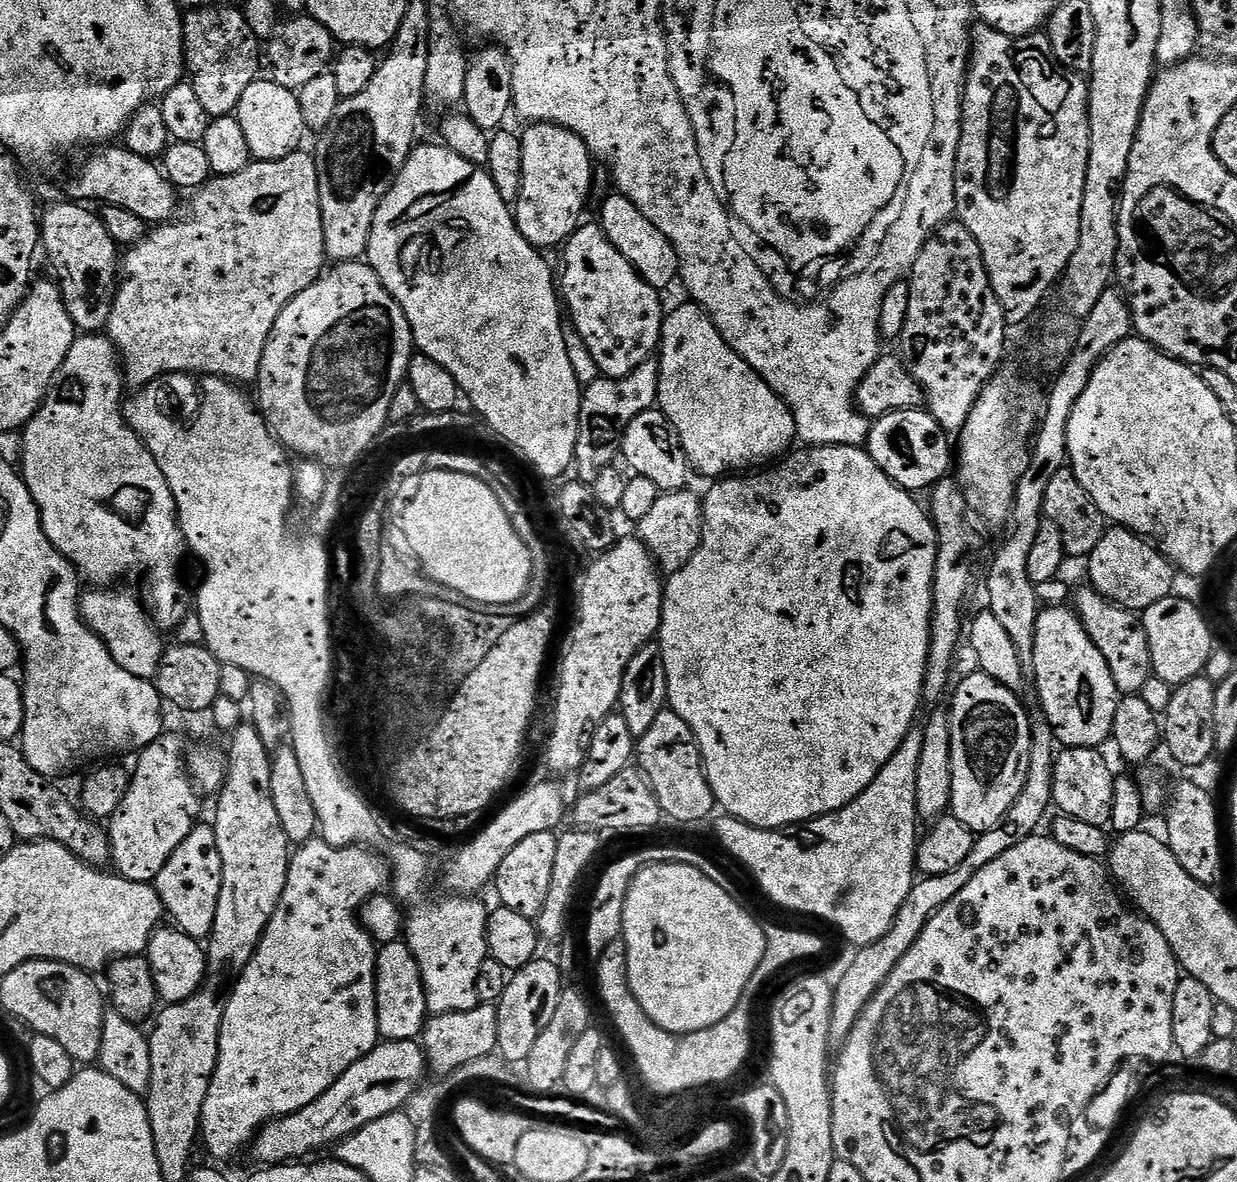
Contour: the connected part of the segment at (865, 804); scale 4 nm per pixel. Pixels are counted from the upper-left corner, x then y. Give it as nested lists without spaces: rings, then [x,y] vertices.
[[[910,731],[906,734],[902,746],[898,746],[898,750],[890,758],[890,762],[886,762],[886,766],[882,766],[878,778],[874,778],[874,782],[870,782],[870,786],[866,786],[866,790],[862,790],[862,794],[858,794],[858,798],[854,798],[854,802],[850,802],[842,810],[831,812],[825,816],[819,816],[817,820],[807,820],[804,824],[798,824],[783,830],[755,828],[746,822],[735,820],[733,816],[724,814],[721,815],[721,820],[716,824],[716,836],[720,839],[721,846],[734,859],[741,860],[752,871],[752,876],[760,883],[761,890],[774,903],[781,904],[782,907],[789,908],[792,912],[805,912],[808,916],[817,916],[820,920],[829,920],[850,943],[856,944],[855,947],[857,949],[865,948],[867,944],[878,942],[878,938],[882,938],[882,934],[886,934],[890,930],[898,910],[906,902],[906,894],[910,894],[912,885],[918,876],[918,869],[916,867],[916,846],[918,843],[918,832],[916,836],[916,824],[918,825],[916,814],[916,779],[918,778],[918,757],[921,754],[922,731]]]

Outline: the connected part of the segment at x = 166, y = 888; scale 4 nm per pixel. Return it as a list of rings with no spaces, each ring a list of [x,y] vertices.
[[[197,823],[196,828],[170,854],[166,866],[154,881],[156,893],[164,903],[164,911],[173,916],[175,927],[201,942],[212,934],[214,914],[218,910],[218,894],[222,890],[222,854],[218,854],[218,838],[211,823]]]

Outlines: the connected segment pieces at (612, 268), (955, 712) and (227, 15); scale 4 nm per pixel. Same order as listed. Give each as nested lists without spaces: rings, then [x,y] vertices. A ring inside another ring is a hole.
[[[581,223],[572,233],[571,238],[563,245],[564,273],[558,276],[558,292],[562,297],[563,307],[574,322],[578,334],[582,334],[582,342],[590,350],[594,362],[598,362],[601,377],[622,378],[630,374],[642,362],[646,362],[657,351],[660,332],[664,328],[666,307],[660,301],[661,293],[651,288],[645,280],[614,250],[610,238],[600,229],[599,223]]]
[[[973,671],[973,676],[968,676],[960,685],[951,693],[952,708],[950,707],[950,734],[952,735],[952,806],[951,815],[956,817],[958,822],[962,822],[974,834],[985,832],[993,824],[1000,823],[1002,817],[1006,814],[1006,810],[1010,810],[1010,806],[1014,806],[1014,798],[1018,798],[1018,794],[1022,794],[1022,786],[1026,778],[1026,770],[1028,769],[1028,759],[1030,758],[1030,746],[1032,745],[1032,722],[1030,719],[1029,709],[1024,709],[1020,705],[1020,696],[1010,691],[1006,686],[1002,686],[998,682],[994,682],[994,678],[985,676],[983,672]]]
[[[194,8],[183,13],[184,63],[187,75],[198,90],[198,98],[210,117],[231,116],[246,86],[261,75],[262,40],[250,30],[243,11],[236,8]]]

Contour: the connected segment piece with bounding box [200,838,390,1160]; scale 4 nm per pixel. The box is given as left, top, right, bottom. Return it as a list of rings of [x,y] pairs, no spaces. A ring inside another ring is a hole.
[[[313,838],[306,844],[301,844],[291,853],[288,862],[288,881],[286,890],[282,890],[282,898],[278,910],[274,910],[274,918],[266,926],[264,935],[260,938],[260,944],[256,947],[256,953],[250,958],[250,962],[240,973],[240,979],[236,981],[230,1002],[226,1006],[226,1014],[222,1018],[222,1030],[218,1042],[218,1066],[214,1078],[210,1082],[210,1090],[206,1094],[206,1102],[202,1106],[202,1118],[200,1130],[202,1144],[208,1147],[208,1152],[216,1160],[232,1160],[240,1151],[247,1149],[256,1139],[256,1133],[269,1124],[270,1121],[280,1116],[289,1116],[314,1102],[314,1098],[322,1098],[334,1082],[354,1062],[358,1062],[370,1050],[374,1050],[381,1039],[378,1030],[378,1014],[376,1013],[376,953],[377,941],[372,939],[367,928],[360,923],[357,913],[363,908],[371,896],[383,893],[390,880],[390,864],[387,859],[372,853],[368,846],[353,846],[351,848],[335,848],[327,844],[323,838]]]

